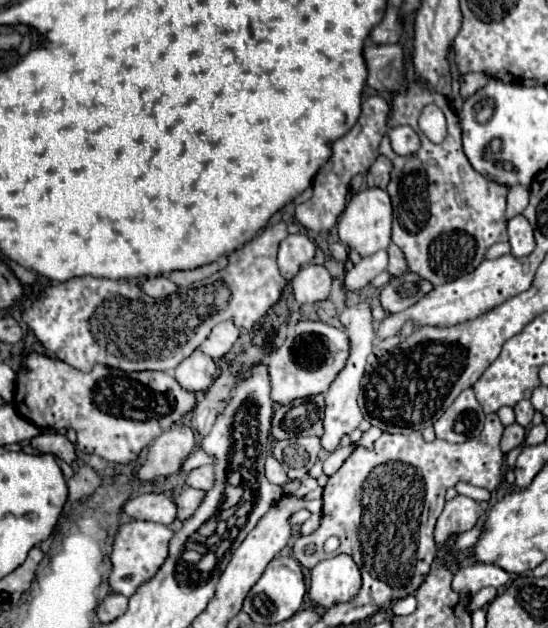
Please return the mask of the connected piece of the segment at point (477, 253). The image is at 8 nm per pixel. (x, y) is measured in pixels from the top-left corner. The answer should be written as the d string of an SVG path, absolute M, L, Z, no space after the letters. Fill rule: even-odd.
M418 83L408 91L396 95L388 115L388 127L410 125L418 129L418 115L426 105L438 105L448 119L448 139L444 143L432 143L420 133L422 147L412 157L398 157L390 147L388 135L380 141L380 155L388 157L394 165L388 193L394 207L392 241L402 249L408 271L432 281L432 285L444 285L456 277L472 273L484 259L488 247L500 241L508 241L506 233L506 195L508 187L488 181L472 169L460 139L460 121L452 111L446 97L422 89Z

